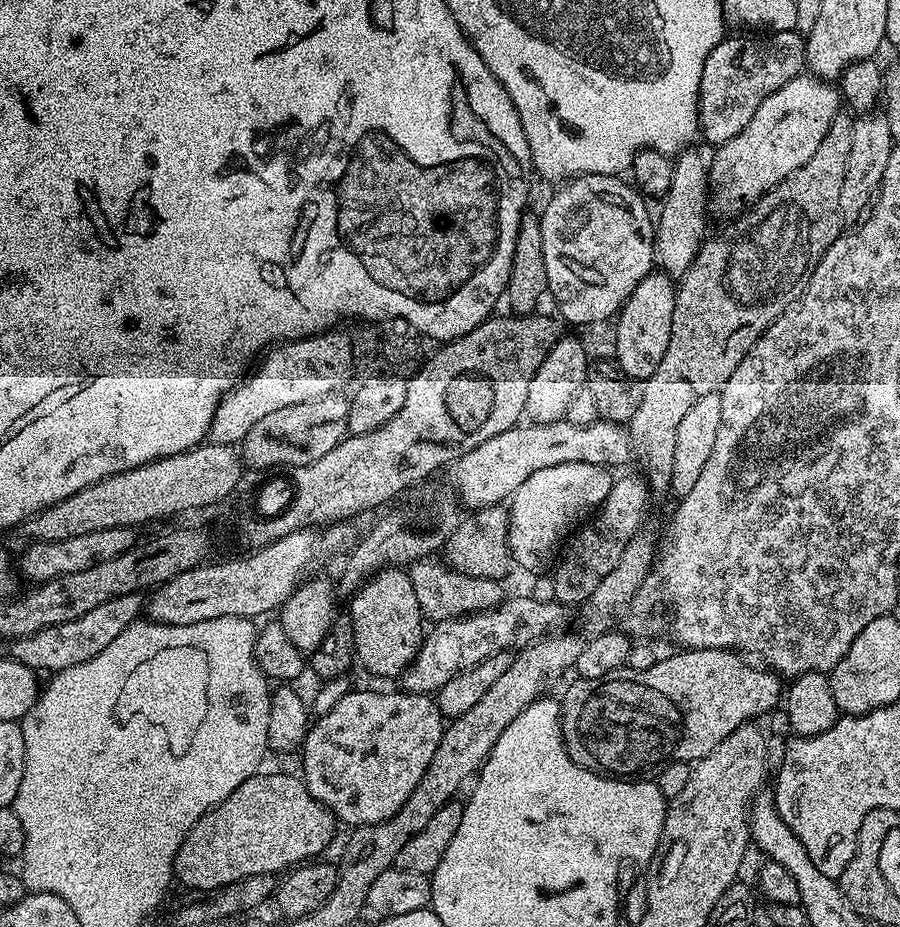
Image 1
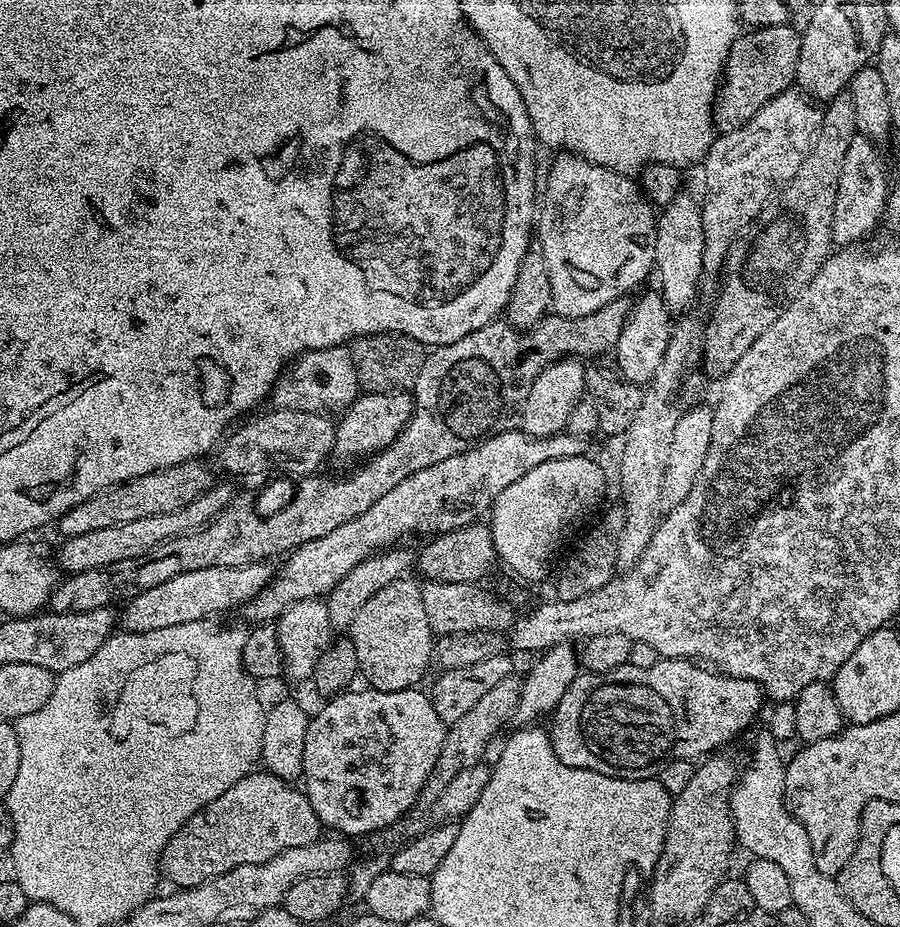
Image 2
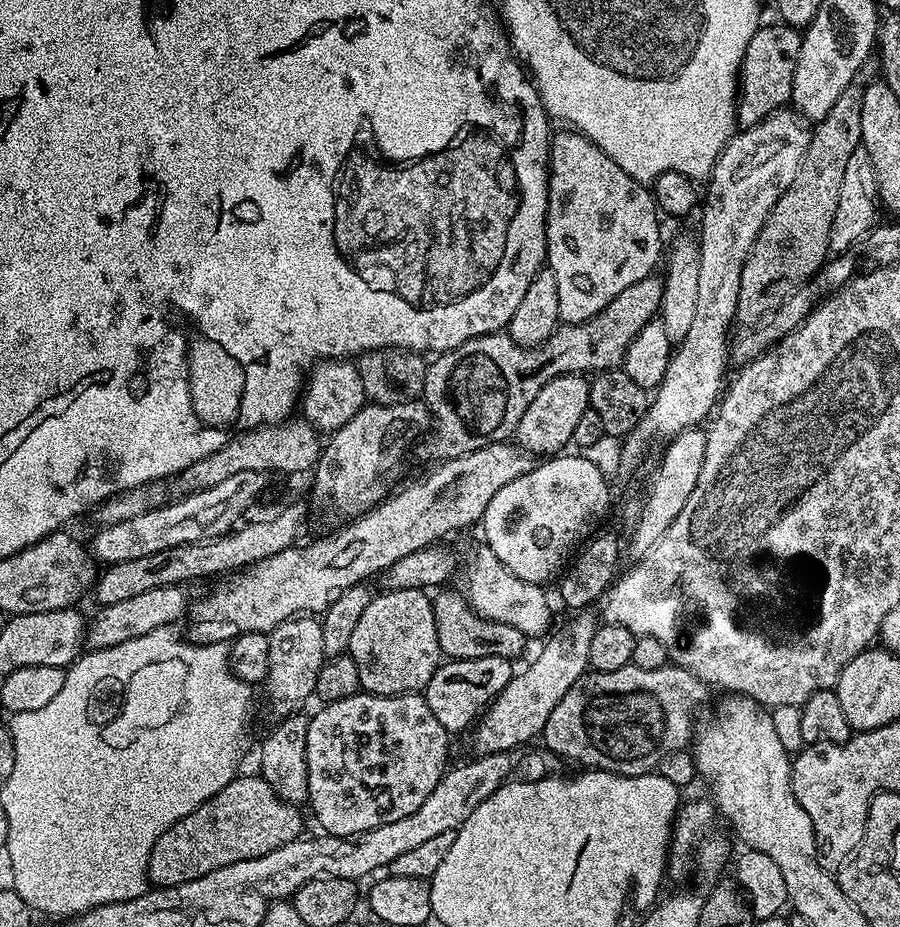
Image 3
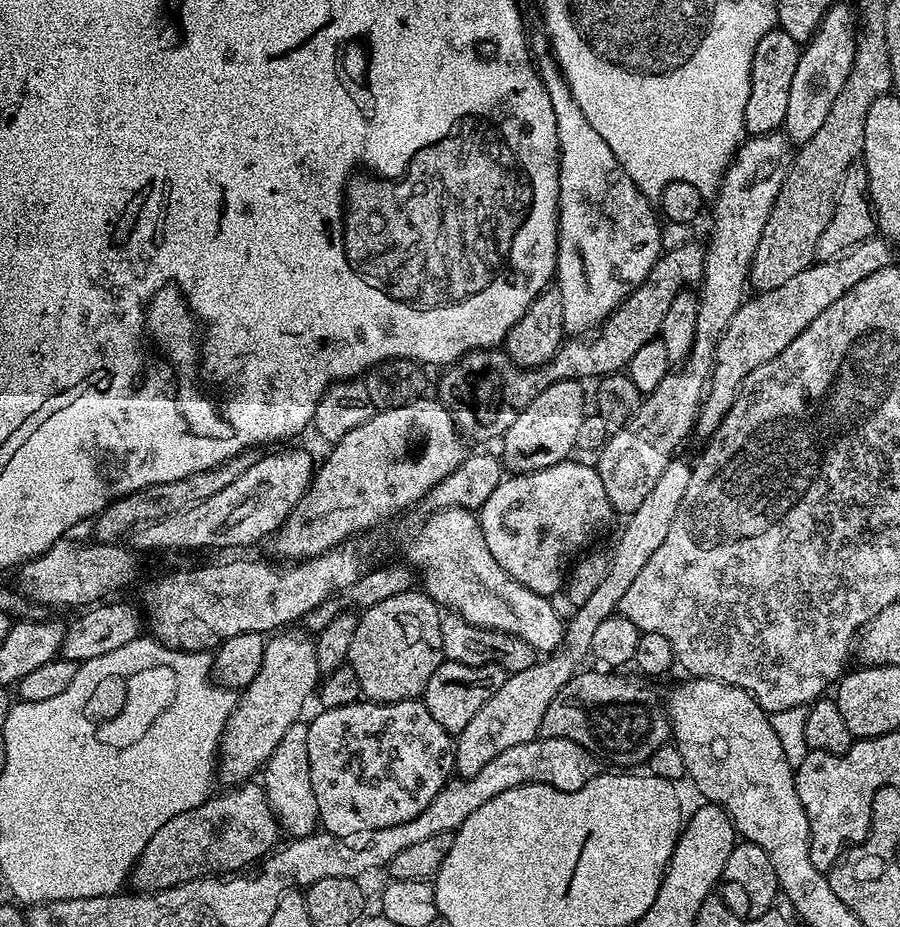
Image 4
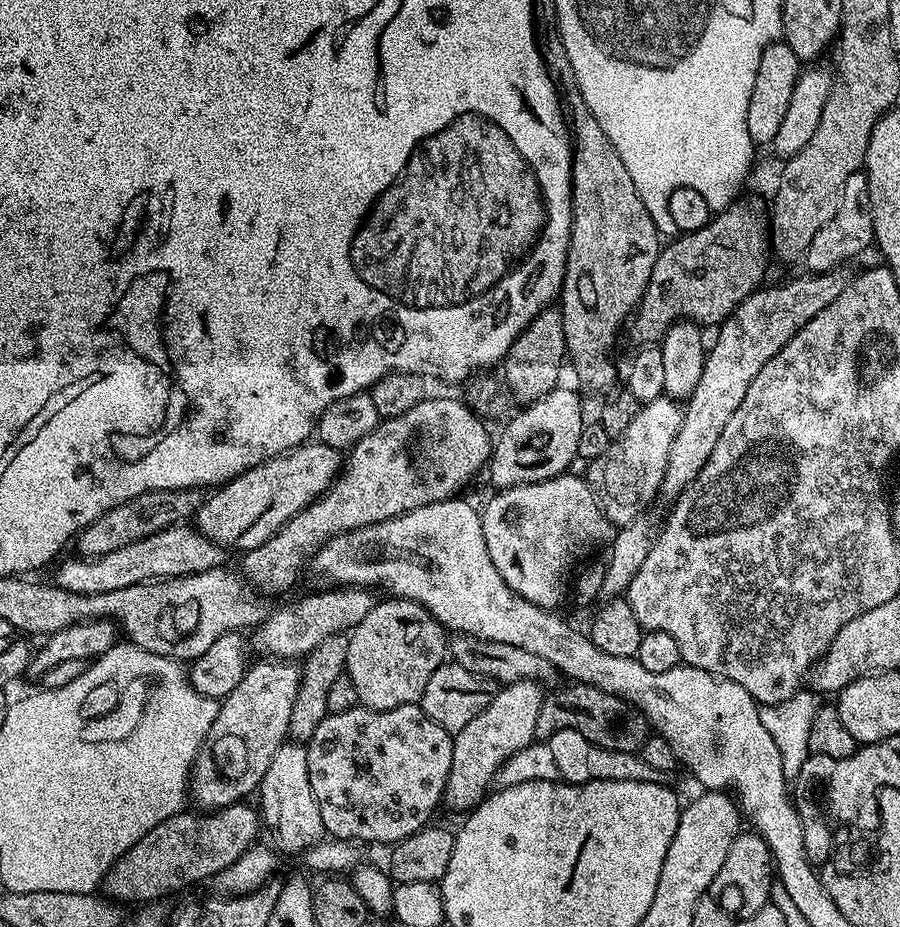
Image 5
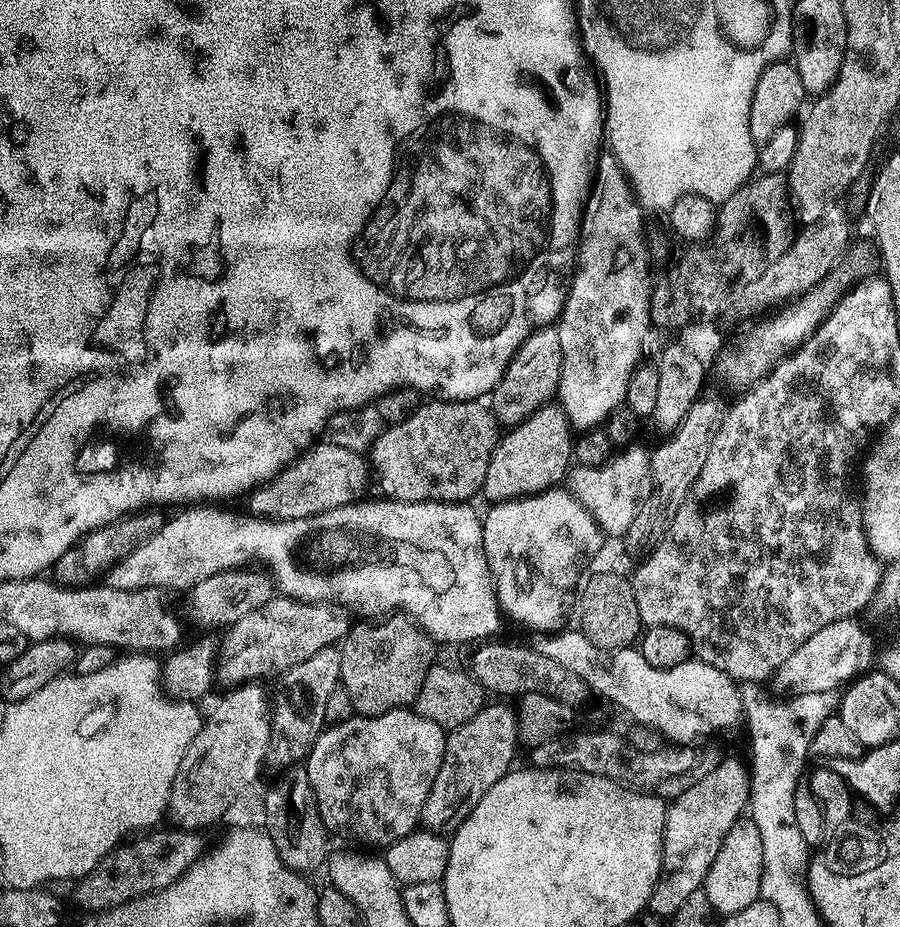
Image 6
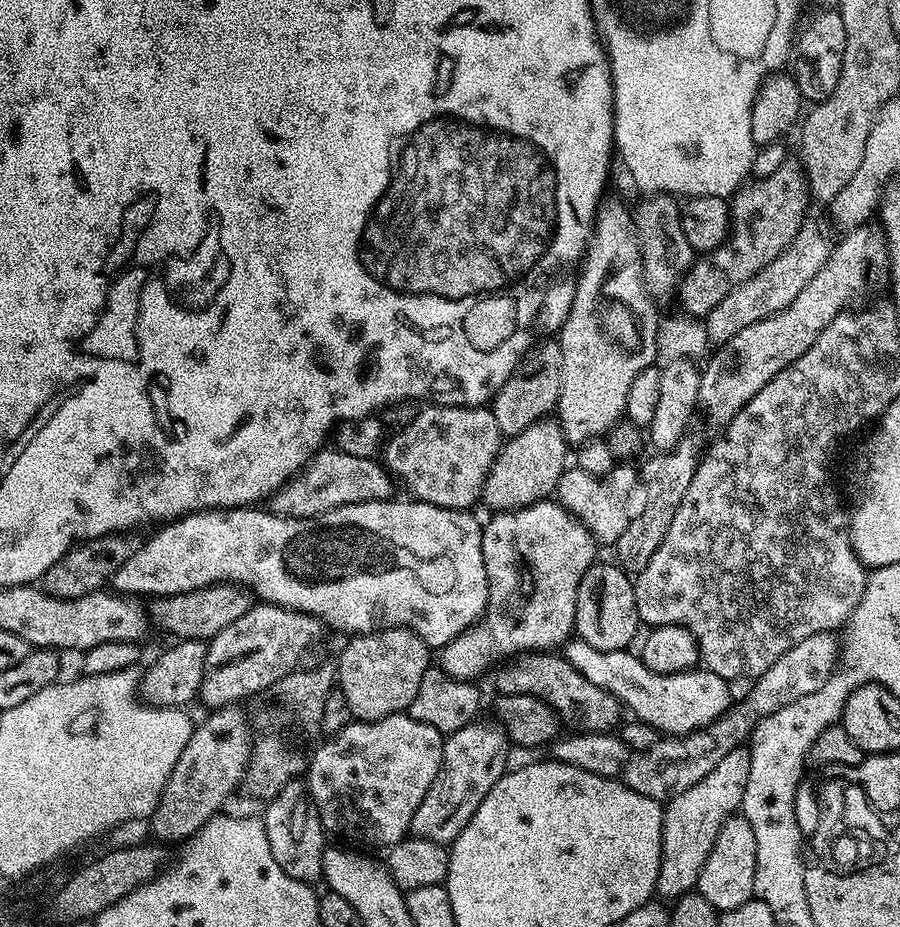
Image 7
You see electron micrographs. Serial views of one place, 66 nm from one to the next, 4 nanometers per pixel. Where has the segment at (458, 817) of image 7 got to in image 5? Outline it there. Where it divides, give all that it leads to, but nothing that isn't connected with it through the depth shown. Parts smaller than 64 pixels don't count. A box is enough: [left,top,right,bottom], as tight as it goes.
[442,680,545,814]

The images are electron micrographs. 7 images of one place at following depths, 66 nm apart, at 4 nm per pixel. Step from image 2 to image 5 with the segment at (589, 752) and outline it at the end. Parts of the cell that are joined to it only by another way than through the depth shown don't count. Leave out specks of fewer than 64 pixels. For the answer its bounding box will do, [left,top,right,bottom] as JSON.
[534,683,650,753]

